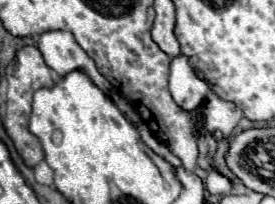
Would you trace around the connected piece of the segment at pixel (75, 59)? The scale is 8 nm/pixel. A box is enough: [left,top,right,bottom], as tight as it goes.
[37,30,111,94]

